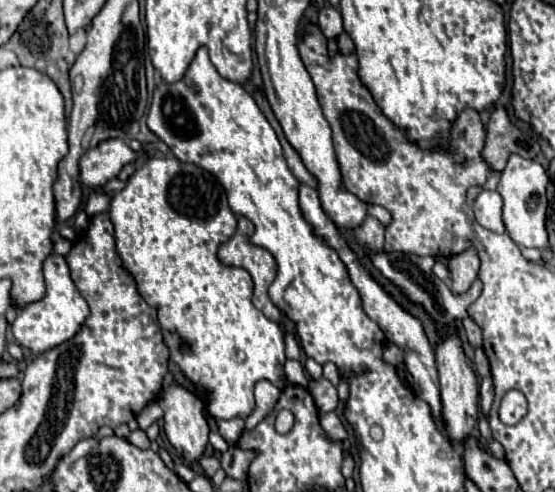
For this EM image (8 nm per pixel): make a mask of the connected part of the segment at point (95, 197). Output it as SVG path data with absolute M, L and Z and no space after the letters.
M92 190L92 192L88 194L88 200L86 200L84 210L86 210L88 216L94 216L94 214L98 214L98 212L106 212L108 206L110 206L110 200L112 200L112 194L104 194L104 192Z

